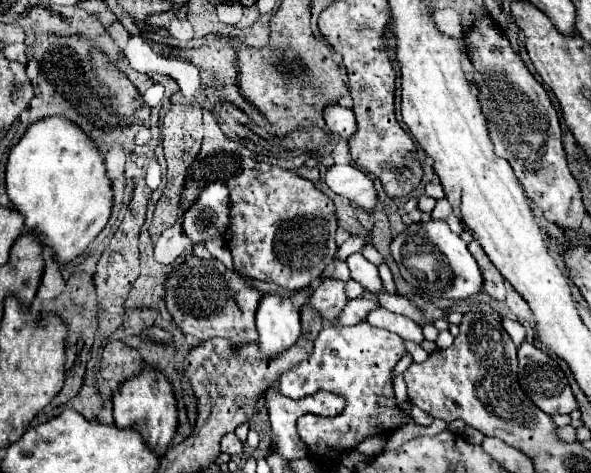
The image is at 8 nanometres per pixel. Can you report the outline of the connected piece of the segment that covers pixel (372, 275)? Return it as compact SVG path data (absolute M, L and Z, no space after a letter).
M360 252L348 256L346 262L350 266L352 280L356 280L358 284L362 284L364 290L368 290L372 294L378 294L382 290L382 280L378 276L378 268L372 266Z

